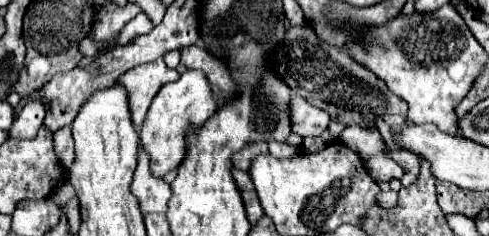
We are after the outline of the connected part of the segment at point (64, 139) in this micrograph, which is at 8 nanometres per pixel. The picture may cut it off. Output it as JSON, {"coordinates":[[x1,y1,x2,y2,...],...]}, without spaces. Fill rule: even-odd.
{"coordinates":[[64,126,54,134,54,152,64,168,70,168,74,162,74,140,70,126]]}

